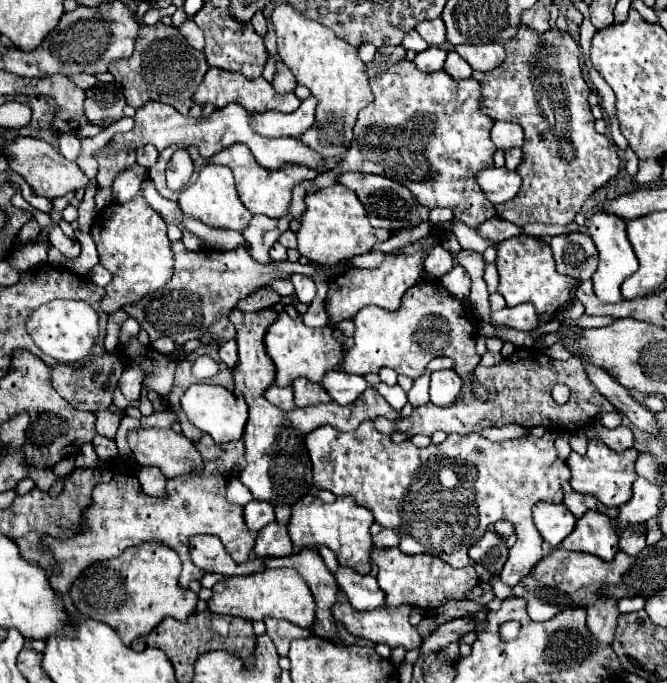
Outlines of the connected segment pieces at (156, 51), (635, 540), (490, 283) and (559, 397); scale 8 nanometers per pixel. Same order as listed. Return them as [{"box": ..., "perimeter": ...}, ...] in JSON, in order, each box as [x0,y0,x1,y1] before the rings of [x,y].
[{"box":[109,23,217,117],"perimeter":[[[157,23],[155,27],[143,25],[143,33],[139,33],[139,41],[135,43],[135,53],[129,59],[119,59],[109,63],[109,71],[115,77],[115,85],[125,95],[127,103],[135,109],[143,107],[149,101],[161,101],[173,105],[179,113],[191,117],[207,117],[217,107],[215,105],[197,105],[191,97],[195,87],[203,81],[209,63],[205,55],[185,43],[185,39],[175,31],[177,27],[169,27],[165,23]]]},{"box":[619,529,645,555],"perimeter":[[[631,529],[623,531],[621,533],[621,539],[619,539],[619,549],[627,555],[637,555],[641,549],[645,547],[645,535],[643,533],[635,533]]]},{"box":[483,261,497,293],"perimeter":[[[485,261],[485,275],[483,275],[485,279],[487,279],[487,287],[489,287],[489,291],[491,293],[495,293],[497,291],[497,269],[495,269],[495,265],[493,263],[487,263]]]},{"box":[551,385,571,403],"perimeter":[[[553,385],[553,389],[551,389],[551,397],[557,401],[557,403],[565,403],[565,401],[569,401],[569,397],[571,397],[571,389],[567,387],[567,385]]]}]

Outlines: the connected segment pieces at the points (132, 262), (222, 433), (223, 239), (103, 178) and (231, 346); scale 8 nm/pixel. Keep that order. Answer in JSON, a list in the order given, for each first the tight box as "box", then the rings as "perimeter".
[{"box":[91,193,173,313],"perimeter":[[[139,193],[127,203],[111,201],[101,213],[97,213],[91,225],[91,237],[99,251],[99,261],[113,273],[111,283],[105,287],[101,307],[105,313],[115,313],[127,303],[135,303],[145,295],[161,289],[173,273],[173,253],[167,239],[167,225],[163,217],[149,207]]]},{"box":[181,383,247,445],"perimeter":[[[207,383],[191,385],[181,397],[181,407],[187,413],[189,421],[203,433],[209,433],[213,441],[219,445],[229,443],[233,439],[241,439],[243,435],[247,423],[247,403],[243,401],[243,397],[233,395],[229,389],[221,385],[207,385]]]},{"box":[183,215,243,251],"perimeter":[[[183,215],[183,225],[195,233],[197,237],[201,237],[205,241],[205,245],[209,249],[217,249],[217,251],[229,251],[233,247],[243,245],[243,235],[237,231],[227,231],[227,229],[211,229],[209,225],[203,225],[201,221],[195,221],[187,215]]]},{"box":[97,153,135,187],"perimeter":[[[119,153],[119,157],[97,157],[99,161],[99,173],[97,173],[97,183],[99,187],[111,187],[115,177],[129,169],[135,163],[135,153]]]},{"box":[219,339,239,367],"perimeter":[[[229,339],[225,345],[219,347],[219,357],[223,363],[227,363],[227,367],[235,367],[239,363],[239,355],[237,355],[237,341]]]}]

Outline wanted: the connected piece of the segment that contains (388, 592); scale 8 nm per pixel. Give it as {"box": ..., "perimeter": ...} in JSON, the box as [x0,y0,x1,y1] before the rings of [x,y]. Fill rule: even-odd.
{"box":[371,549,479,609],"perimeter":[[[373,549],[371,559],[379,567],[379,587],[385,593],[385,607],[397,609],[401,605],[415,605],[421,609],[437,609],[451,599],[465,599],[467,591],[479,585],[473,567],[455,569],[433,555],[405,555],[399,549]]]}

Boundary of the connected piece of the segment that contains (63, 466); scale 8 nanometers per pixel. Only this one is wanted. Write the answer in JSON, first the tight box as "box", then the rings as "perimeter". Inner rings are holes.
{"box":[55,455,75,477],"perimeter":[[[67,455],[65,459],[61,459],[57,465],[55,465],[55,473],[59,473],[59,477],[65,477],[69,475],[73,469],[75,469],[75,455]]]}

